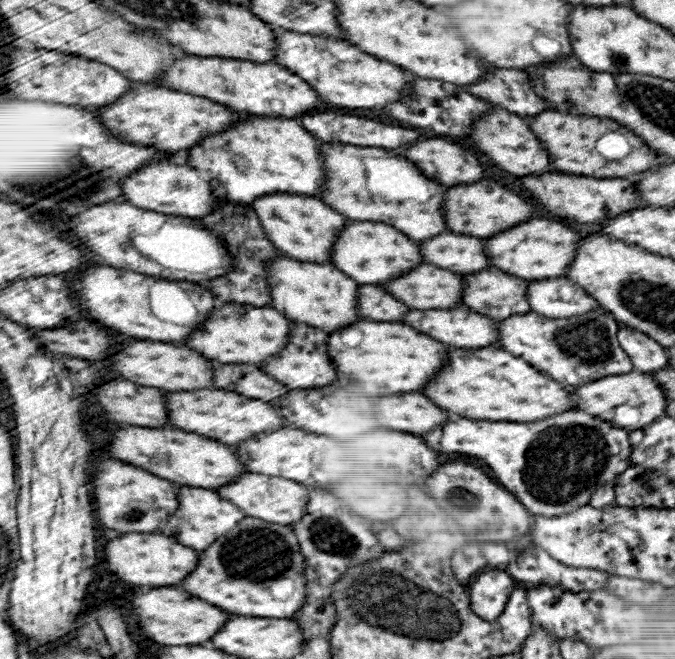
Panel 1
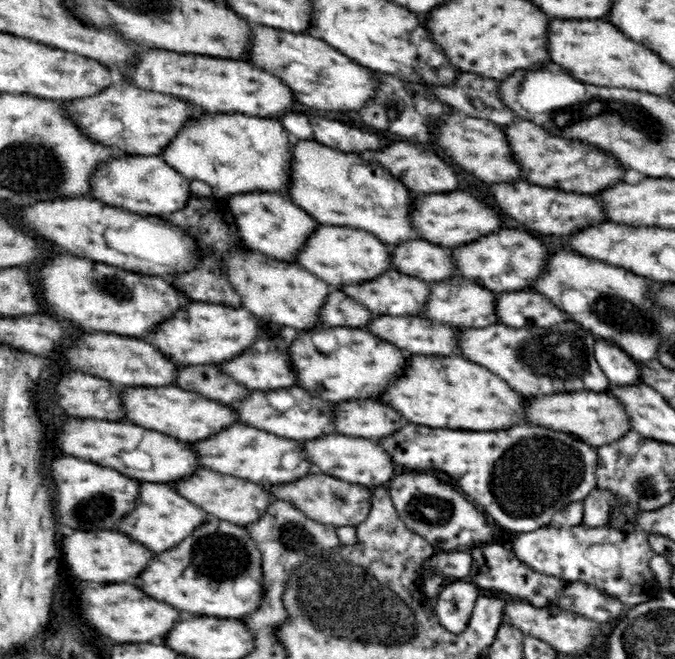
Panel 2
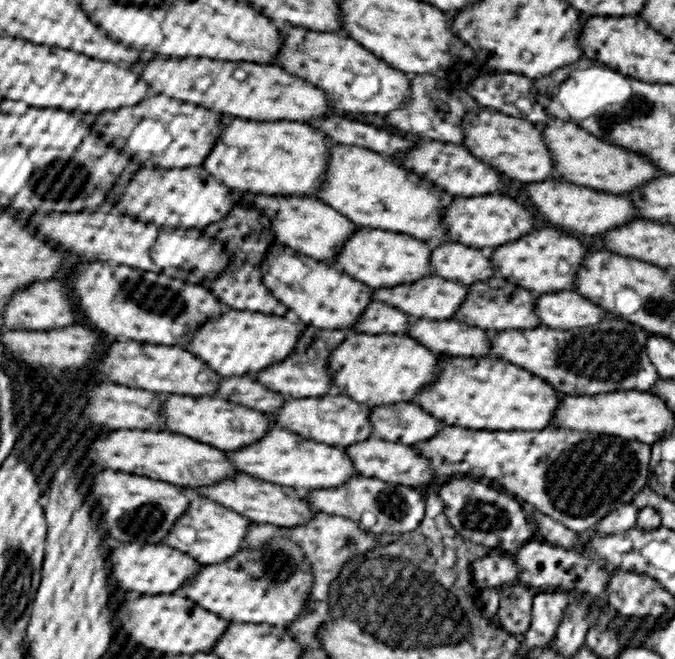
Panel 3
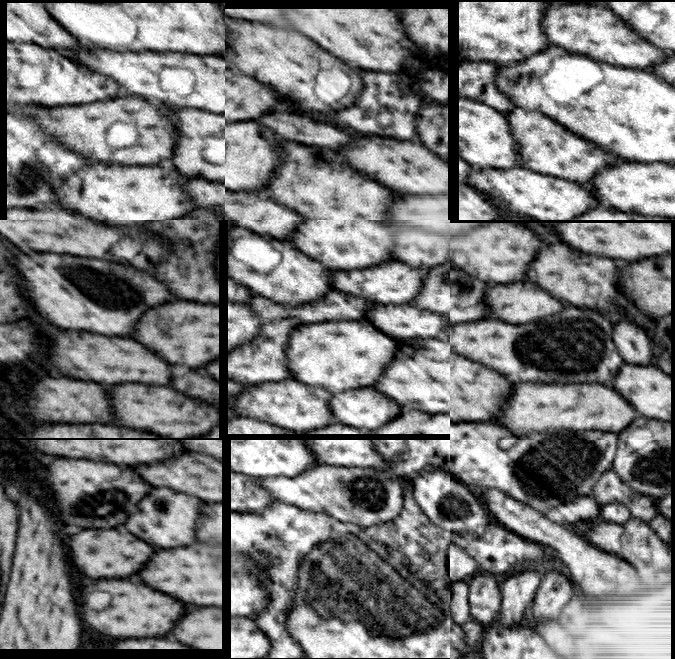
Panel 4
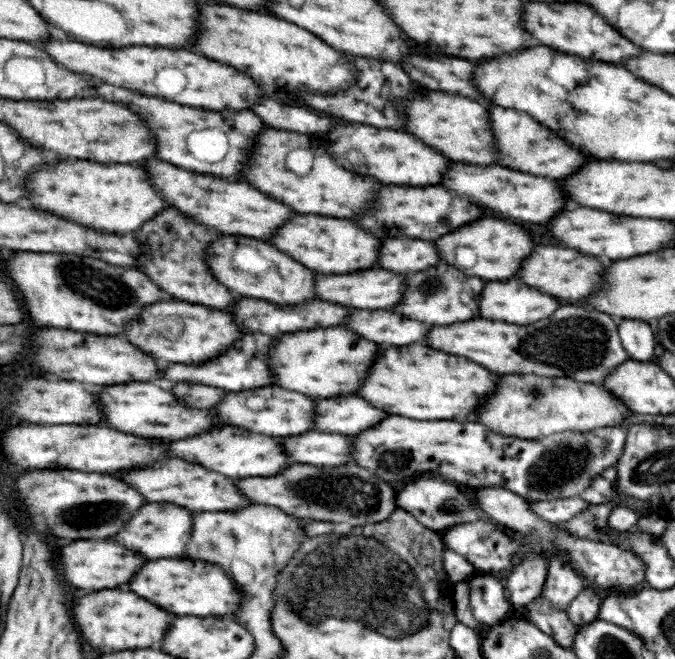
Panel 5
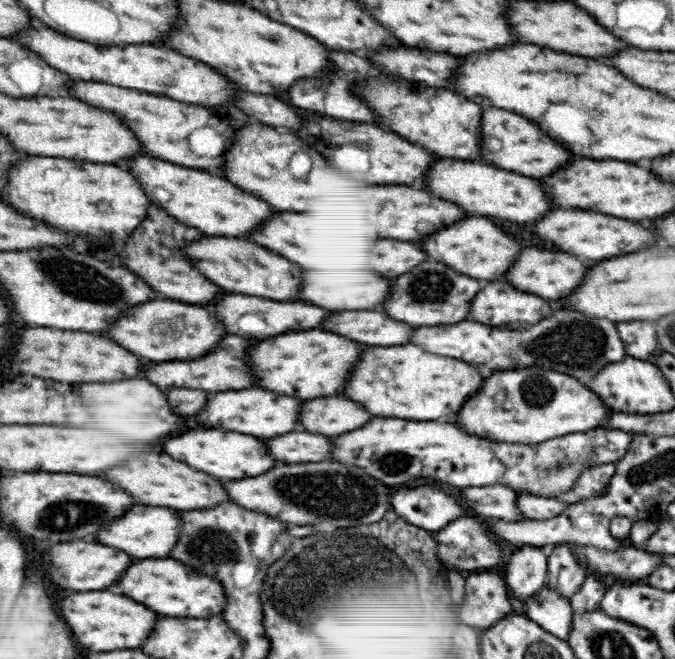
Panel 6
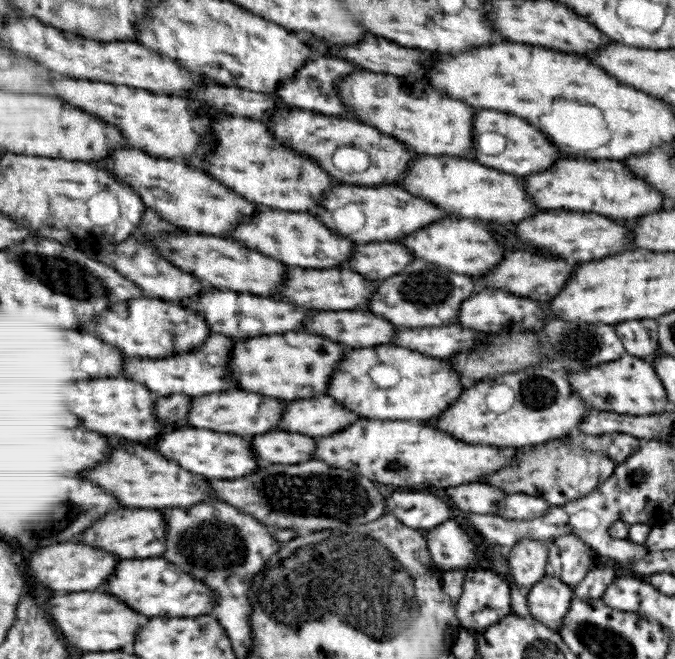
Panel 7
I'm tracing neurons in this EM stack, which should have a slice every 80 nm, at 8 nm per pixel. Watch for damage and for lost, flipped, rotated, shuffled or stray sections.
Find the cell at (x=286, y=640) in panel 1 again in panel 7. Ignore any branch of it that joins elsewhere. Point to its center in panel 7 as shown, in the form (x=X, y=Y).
(x=183, y=645)

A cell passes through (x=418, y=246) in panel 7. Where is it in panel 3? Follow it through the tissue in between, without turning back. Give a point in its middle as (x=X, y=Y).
(x=544, y=262)

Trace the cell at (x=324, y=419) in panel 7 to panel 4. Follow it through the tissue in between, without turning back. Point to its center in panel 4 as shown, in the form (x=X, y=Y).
(x=368, y=409)

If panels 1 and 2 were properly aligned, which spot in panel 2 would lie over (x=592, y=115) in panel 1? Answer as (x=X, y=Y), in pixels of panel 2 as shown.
(x=577, y=129)

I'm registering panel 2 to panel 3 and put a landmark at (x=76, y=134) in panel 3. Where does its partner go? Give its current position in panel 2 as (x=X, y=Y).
(x=29, y=121)

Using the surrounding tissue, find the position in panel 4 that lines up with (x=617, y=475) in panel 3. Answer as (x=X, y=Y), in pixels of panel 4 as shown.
(x=585, y=461)

